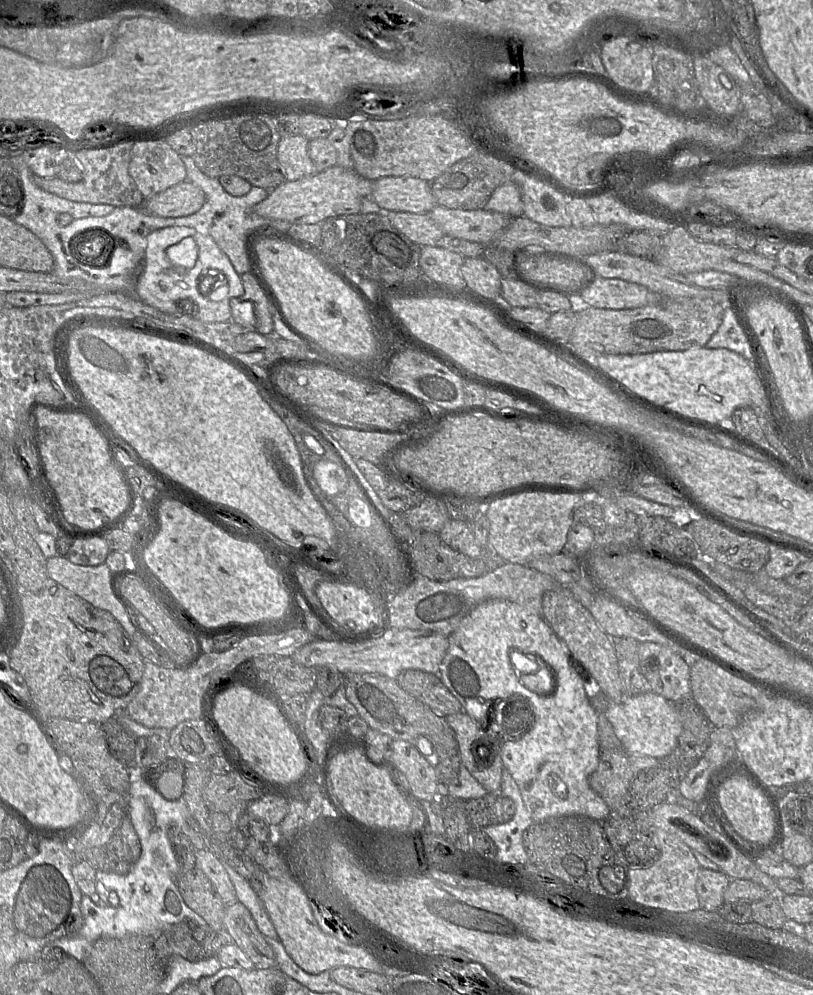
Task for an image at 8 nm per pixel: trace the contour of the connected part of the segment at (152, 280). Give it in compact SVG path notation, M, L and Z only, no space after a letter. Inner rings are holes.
M186 226L163 228L148 235L135 296L149 306L170 315L190 313L203 322L226 322L231 320L230 300L243 294L240 275L211 236ZM215 294L224 299L212 299Z

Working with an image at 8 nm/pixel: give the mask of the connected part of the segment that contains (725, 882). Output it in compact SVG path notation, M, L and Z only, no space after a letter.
M700 867L696 882L696 893L700 908L717 911L723 904L723 896L730 883L730 878L722 871L713 871Z

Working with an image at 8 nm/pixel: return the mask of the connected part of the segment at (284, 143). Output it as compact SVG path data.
M301 134L281 138L278 160L287 181L295 181L318 172L309 156L308 145L309 140Z

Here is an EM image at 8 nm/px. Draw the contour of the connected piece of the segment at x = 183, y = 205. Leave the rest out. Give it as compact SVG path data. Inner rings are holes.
M185 180L150 199L144 199L141 208L149 214L164 218L184 217L199 211L205 200L204 191Z

